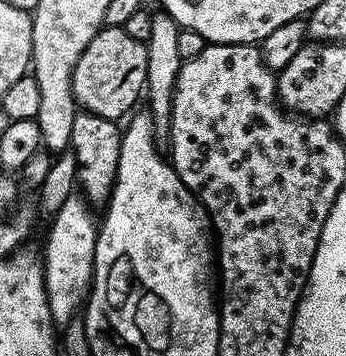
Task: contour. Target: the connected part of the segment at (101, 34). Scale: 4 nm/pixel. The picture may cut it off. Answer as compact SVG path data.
M125 28L99 29L92 43L84 47L84 53L74 64L72 91L75 102L87 113L111 119L125 118L135 108L133 105L143 96L146 88L147 63L145 44L132 39L132 35L128 35Z

